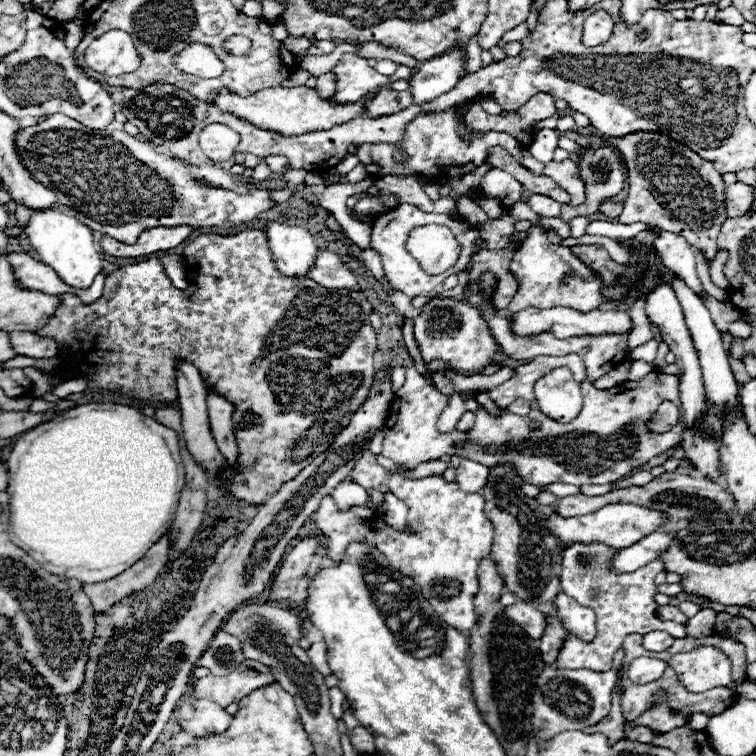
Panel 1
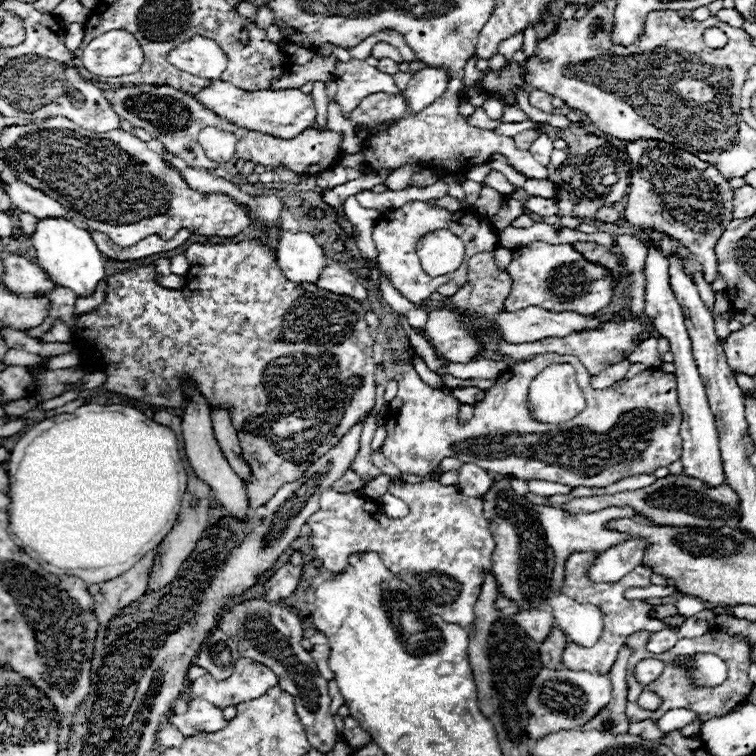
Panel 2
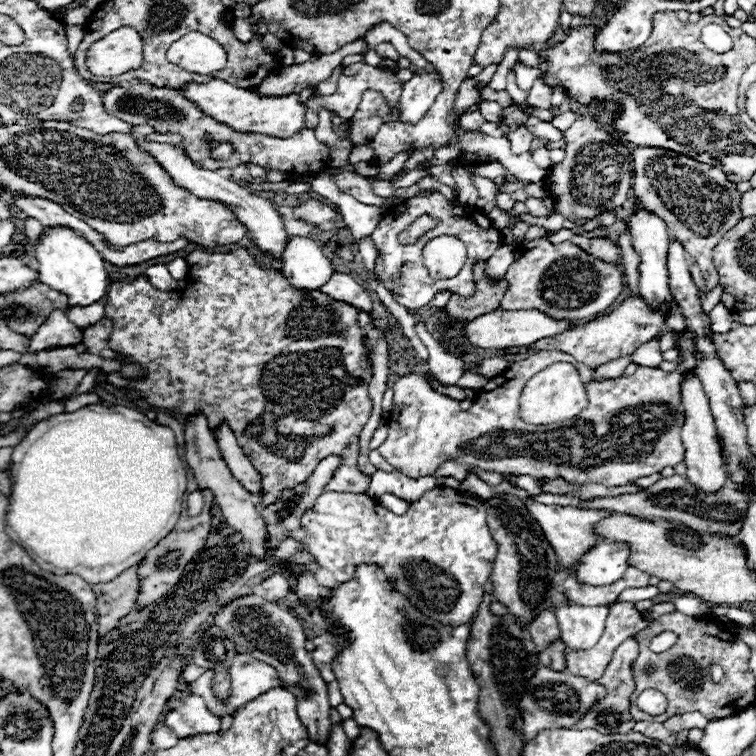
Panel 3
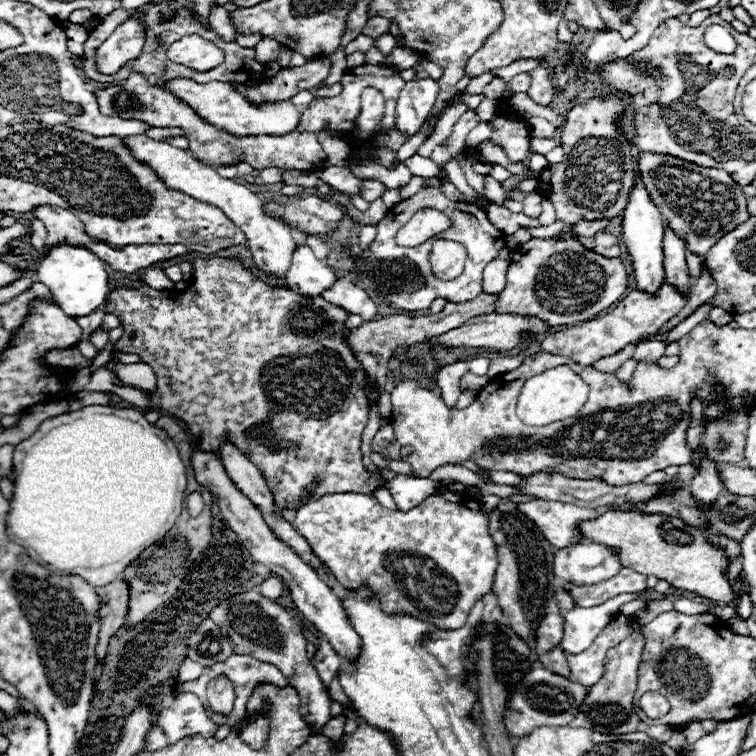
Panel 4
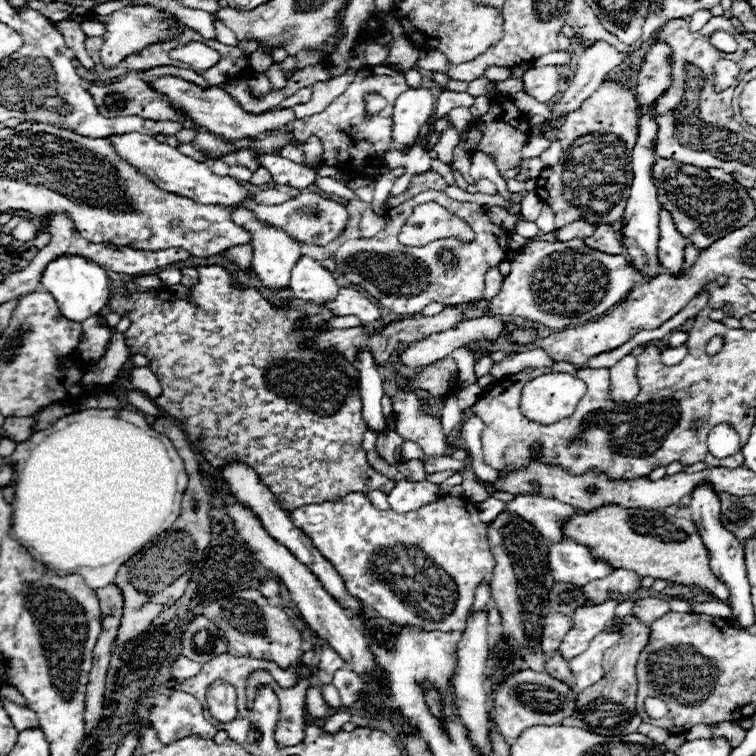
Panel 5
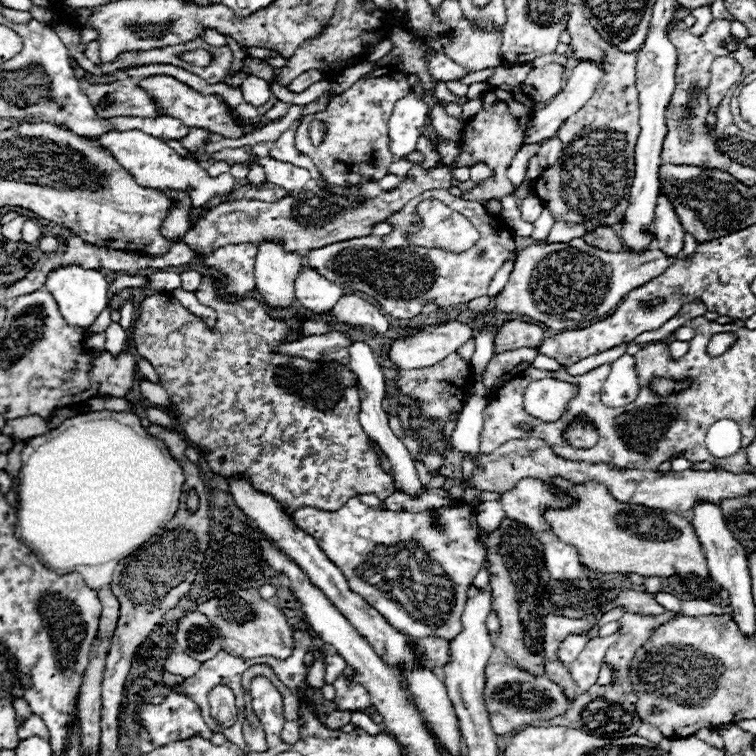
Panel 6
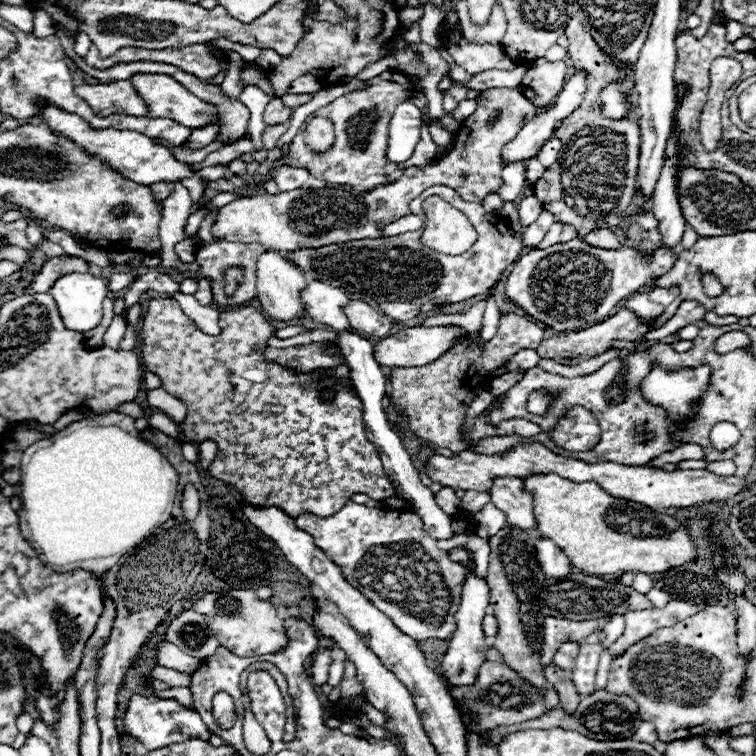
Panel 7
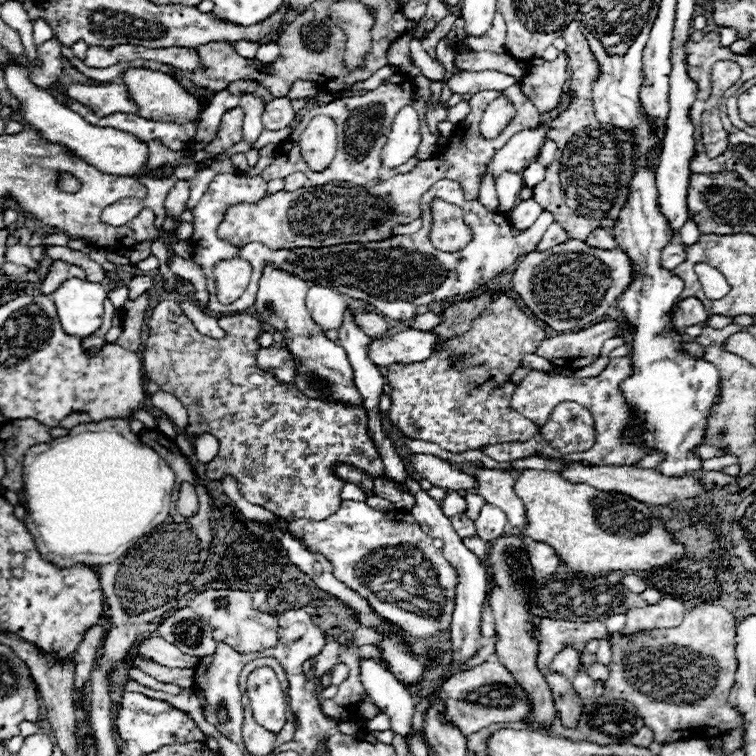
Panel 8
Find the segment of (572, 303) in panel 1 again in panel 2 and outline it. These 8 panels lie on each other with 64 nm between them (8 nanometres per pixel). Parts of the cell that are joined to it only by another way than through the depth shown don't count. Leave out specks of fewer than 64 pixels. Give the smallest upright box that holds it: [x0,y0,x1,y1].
[504,240,614,316]

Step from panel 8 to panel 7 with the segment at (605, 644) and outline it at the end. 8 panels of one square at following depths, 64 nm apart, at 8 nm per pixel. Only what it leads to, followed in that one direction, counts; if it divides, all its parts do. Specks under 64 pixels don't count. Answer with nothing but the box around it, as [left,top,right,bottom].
[595,649,613,690]

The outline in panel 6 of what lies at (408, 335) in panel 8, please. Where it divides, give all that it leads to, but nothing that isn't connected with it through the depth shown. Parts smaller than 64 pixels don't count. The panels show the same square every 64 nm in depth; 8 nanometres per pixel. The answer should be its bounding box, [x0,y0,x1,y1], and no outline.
[388,322,472,370]

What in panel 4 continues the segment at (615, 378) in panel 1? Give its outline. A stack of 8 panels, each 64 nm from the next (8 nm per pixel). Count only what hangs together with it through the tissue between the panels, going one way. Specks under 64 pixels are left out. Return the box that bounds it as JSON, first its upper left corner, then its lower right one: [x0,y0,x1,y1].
[594,344,636,374]

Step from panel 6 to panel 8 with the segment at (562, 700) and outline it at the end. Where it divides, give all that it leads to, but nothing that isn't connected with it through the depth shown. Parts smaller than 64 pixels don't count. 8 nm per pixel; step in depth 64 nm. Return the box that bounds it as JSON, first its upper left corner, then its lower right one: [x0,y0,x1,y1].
[440,662,530,734]

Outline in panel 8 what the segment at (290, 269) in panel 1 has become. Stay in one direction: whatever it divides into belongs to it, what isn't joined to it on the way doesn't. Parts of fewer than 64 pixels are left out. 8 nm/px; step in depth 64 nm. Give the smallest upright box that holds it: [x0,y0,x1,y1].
[306,284,348,330]

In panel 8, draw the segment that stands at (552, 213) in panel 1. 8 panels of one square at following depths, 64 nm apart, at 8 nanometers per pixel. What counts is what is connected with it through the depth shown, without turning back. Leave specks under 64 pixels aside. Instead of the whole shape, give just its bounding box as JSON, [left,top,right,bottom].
[510,198,542,230]

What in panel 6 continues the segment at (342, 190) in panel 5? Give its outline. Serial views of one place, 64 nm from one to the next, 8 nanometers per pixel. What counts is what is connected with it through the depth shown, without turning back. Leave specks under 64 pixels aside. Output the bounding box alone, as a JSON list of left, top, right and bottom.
[270,120,329,188]

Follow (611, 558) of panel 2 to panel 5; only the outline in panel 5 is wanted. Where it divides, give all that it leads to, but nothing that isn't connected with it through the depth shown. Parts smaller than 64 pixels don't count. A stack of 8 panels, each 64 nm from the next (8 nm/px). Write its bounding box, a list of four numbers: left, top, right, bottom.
[550,540,616,586]

